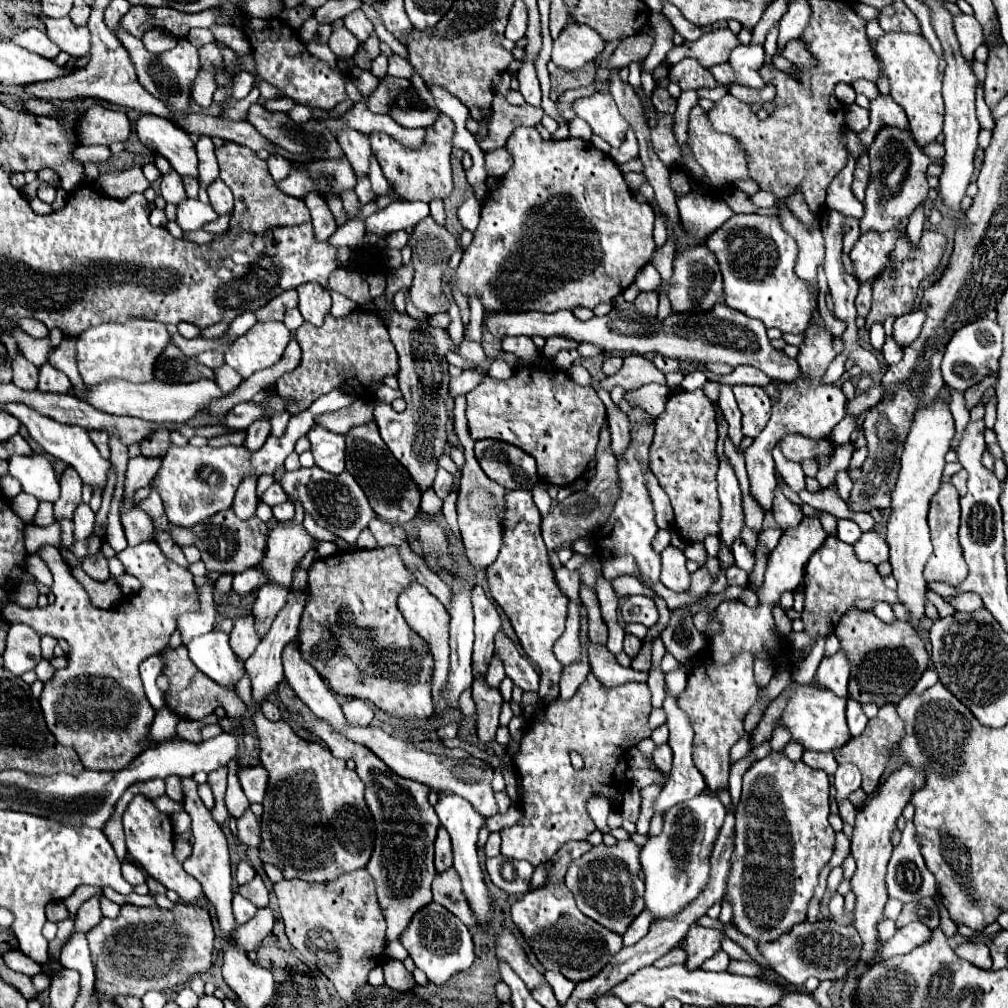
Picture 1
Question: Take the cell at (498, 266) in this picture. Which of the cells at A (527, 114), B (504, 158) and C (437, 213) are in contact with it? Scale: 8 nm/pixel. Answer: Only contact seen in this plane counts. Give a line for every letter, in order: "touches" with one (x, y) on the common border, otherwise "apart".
A: touches (514, 130)
B: touches (512, 161)
C: apart

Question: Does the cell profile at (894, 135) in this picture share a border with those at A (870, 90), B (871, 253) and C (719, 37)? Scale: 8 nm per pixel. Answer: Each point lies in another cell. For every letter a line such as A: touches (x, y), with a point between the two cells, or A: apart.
A: apart
B: touches (886, 231)
C: apart

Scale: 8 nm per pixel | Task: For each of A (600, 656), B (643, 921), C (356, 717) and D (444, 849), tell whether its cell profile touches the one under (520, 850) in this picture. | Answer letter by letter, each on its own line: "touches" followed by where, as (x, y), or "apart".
A: touches (617, 684)
B: apart
C: apart
D: apart

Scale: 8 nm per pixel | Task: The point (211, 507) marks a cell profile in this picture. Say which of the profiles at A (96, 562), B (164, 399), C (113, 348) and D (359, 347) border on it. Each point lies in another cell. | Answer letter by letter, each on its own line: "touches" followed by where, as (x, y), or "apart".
A: apart
B: apart
C: apart
D: touches (325, 394)

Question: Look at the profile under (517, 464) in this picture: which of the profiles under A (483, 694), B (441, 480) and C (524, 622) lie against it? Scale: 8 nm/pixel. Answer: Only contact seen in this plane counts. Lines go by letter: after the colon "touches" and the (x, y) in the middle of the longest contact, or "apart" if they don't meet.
A: apart
B: apart
C: touches (519, 489)

